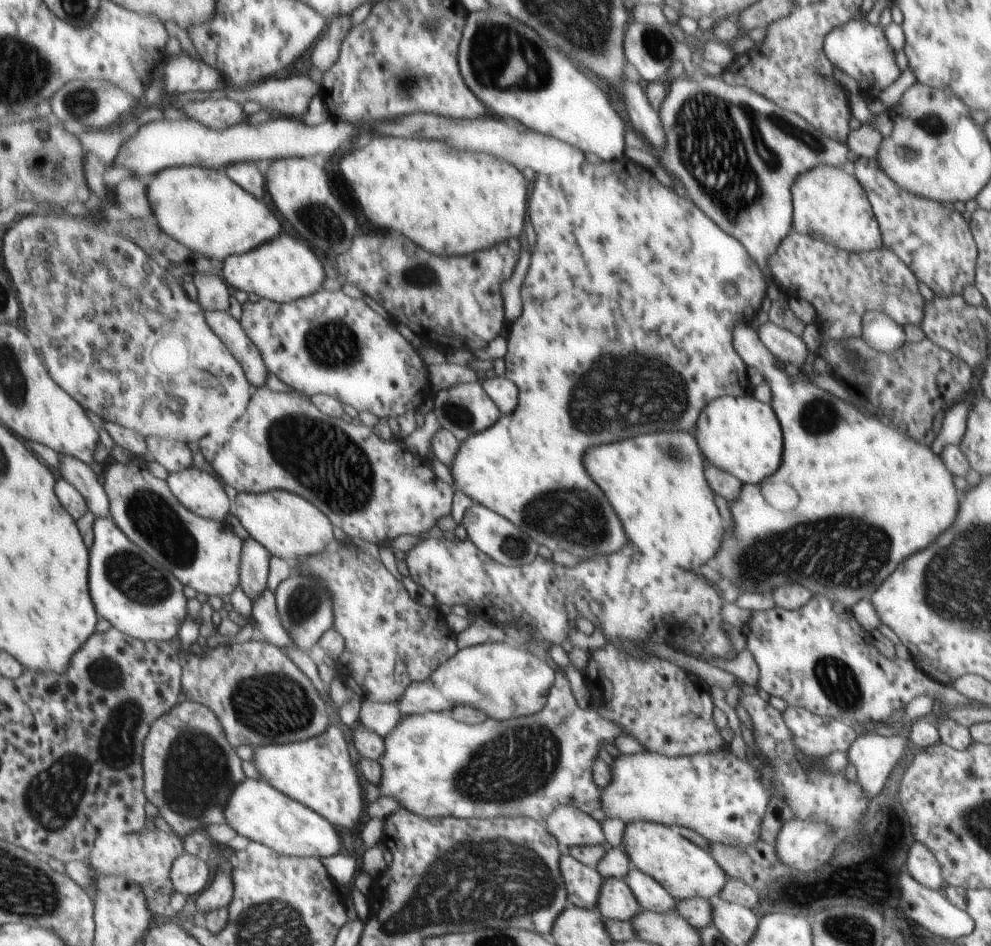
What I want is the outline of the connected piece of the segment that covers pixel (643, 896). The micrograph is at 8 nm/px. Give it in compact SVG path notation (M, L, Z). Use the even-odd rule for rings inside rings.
M629 865L628 871L621 880L632 891L632 895L636 898L641 909L656 913L674 912L677 900L656 879L649 878L649 875L643 874L633 865Z

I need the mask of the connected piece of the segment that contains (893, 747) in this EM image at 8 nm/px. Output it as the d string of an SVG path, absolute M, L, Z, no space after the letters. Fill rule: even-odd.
M884 731L857 735L849 745L846 750L848 762L855 767L855 780L867 798L883 788L887 776L901 758L903 748L903 738Z

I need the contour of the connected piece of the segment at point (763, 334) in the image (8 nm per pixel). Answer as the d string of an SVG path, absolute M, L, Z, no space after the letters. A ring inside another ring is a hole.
M767 321L757 328L756 334L760 336L761 343L775 356L778 365L792 364L803 368L807 350L803 342L797 336L793 336L791 331Z

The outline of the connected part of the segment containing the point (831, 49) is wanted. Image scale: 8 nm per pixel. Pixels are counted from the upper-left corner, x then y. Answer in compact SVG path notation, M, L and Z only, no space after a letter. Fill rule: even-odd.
M855 17L837 26L824 37L824 54L832 63L833 68L841 72L846 80L857 83L858 92L864 100L877 99L881 88L887 88L891 82L897 80L899 68L895 66L889 45L884 39L882 28L867 24L865 18Z

